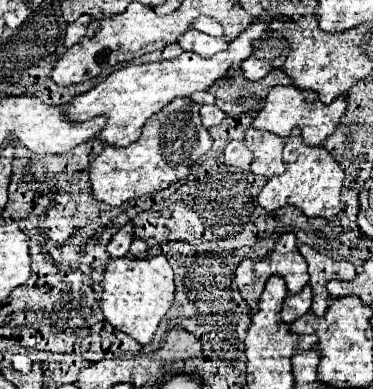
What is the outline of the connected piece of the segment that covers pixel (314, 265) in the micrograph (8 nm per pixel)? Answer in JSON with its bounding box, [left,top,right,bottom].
[298,245,356,293]

